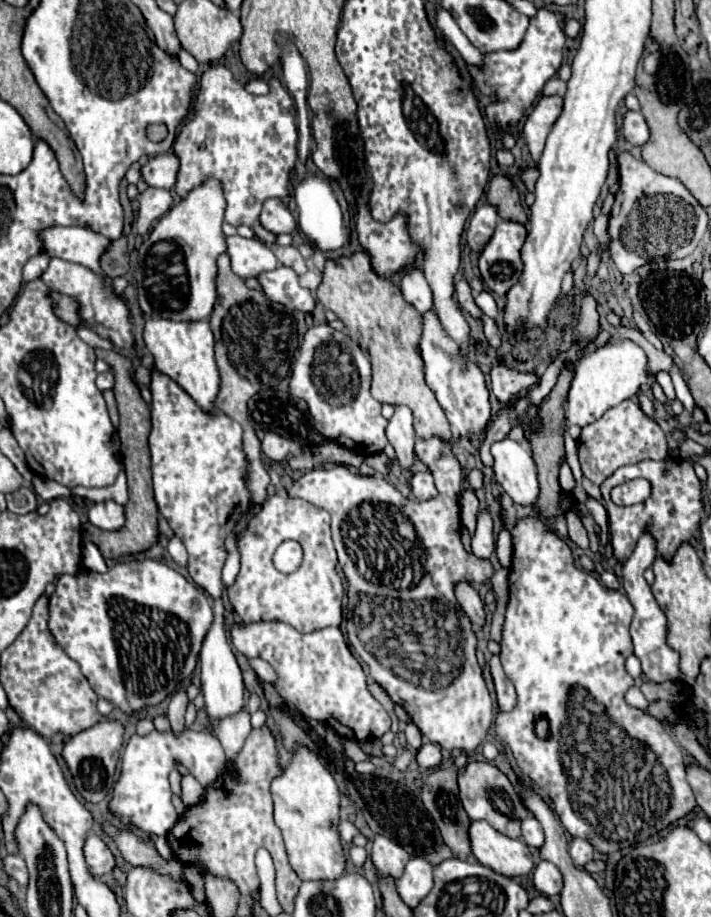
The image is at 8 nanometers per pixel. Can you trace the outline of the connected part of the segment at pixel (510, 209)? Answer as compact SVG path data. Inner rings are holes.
M496 175L490 179L488 183L488 203L498 207L498 215L502 219L508 221L516 221L516 223L526 223L528 215L524 211L524 205L520 203L520 195L516 191L516 187L510 183L508 177L504 175Z

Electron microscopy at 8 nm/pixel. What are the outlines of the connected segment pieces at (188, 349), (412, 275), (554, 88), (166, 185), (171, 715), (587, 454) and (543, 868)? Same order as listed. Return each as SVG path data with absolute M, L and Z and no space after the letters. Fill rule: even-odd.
M148 319L144 327L144 343L154 355L154 363L160 373L176 381L204 411L216 411L212 401L218 393L220 377L214 361L214 335L208 321Z
M410 267L402 273L400 291L408 303L412 303L418 311L432 309L432 291L426 283L424 273L418 267Z
M552 77L546 85L544 85L544 91L542 91L542 95L560 95L560 97L564 97L564 93L566 93L566 81L562 81L560 77Z
M156 155L142 167L142 179L148 187L170 189L176 183L178 173L178 157L172 155Z
M178 691L172 695L170 705L168 705L168 719L174 731L184 731L184 713L186 713L188 697L184 691Z
M626 399L620 405L608 409L598 421L582 427L578 437L578 459L584 477L594 485L602 485L618 467L640 463L646 459L664 461L668 457L668 439L662 427L648 417L634 399Z
M540 861L534 869L534 885L544 897L556 897L562 891L562 875L556 865Z

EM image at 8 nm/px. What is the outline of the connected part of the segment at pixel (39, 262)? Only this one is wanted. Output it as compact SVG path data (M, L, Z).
M38 253L38 255L30 257L30 259L26 261L26 265L24 265L24 281L38 279L38 277L44 273L48 261L50 261L50 257L48 257L46 253Z

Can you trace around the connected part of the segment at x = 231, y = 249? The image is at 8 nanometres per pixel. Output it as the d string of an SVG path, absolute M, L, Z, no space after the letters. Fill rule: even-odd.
M232 235L226 237L226 245L228 245L226 253L232 259L232 271L242 279L256 277L258 273L278 267L278 259L274 257L274 253L268 249L266 243L262 243L256 237L244 239L240 235Z

